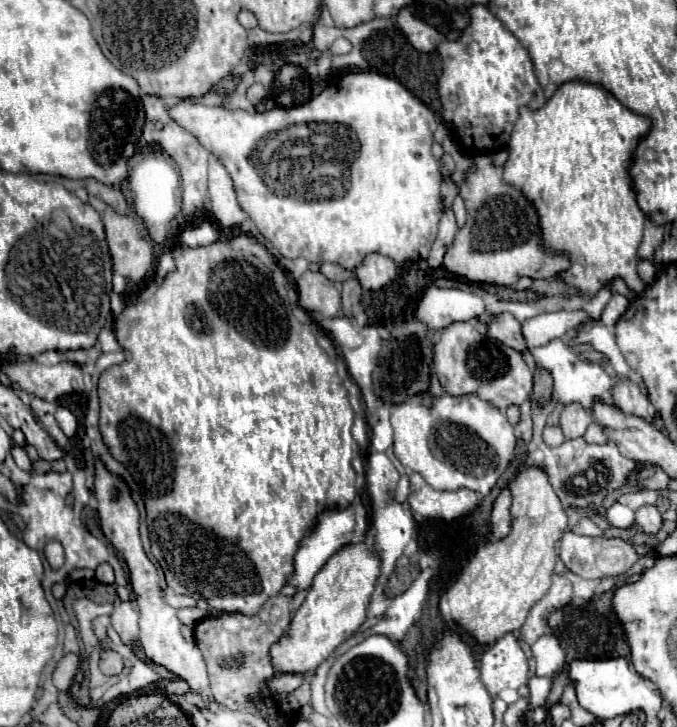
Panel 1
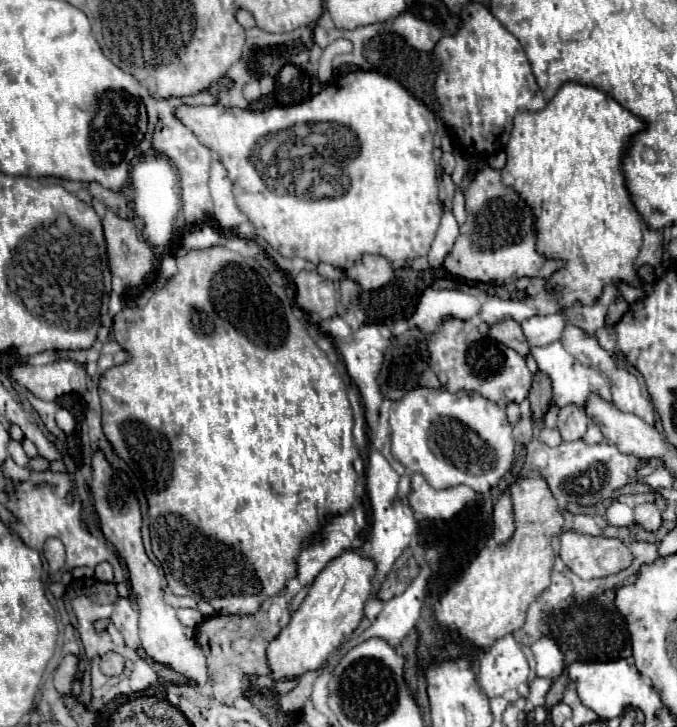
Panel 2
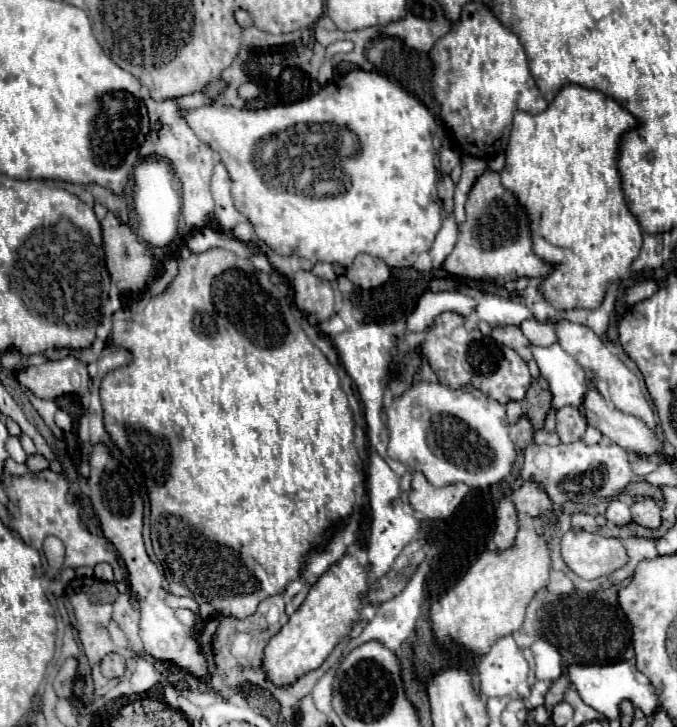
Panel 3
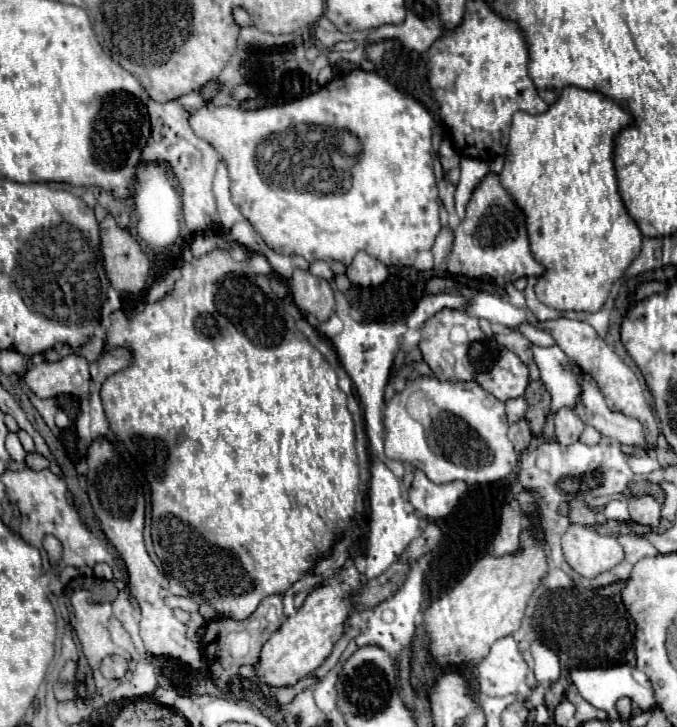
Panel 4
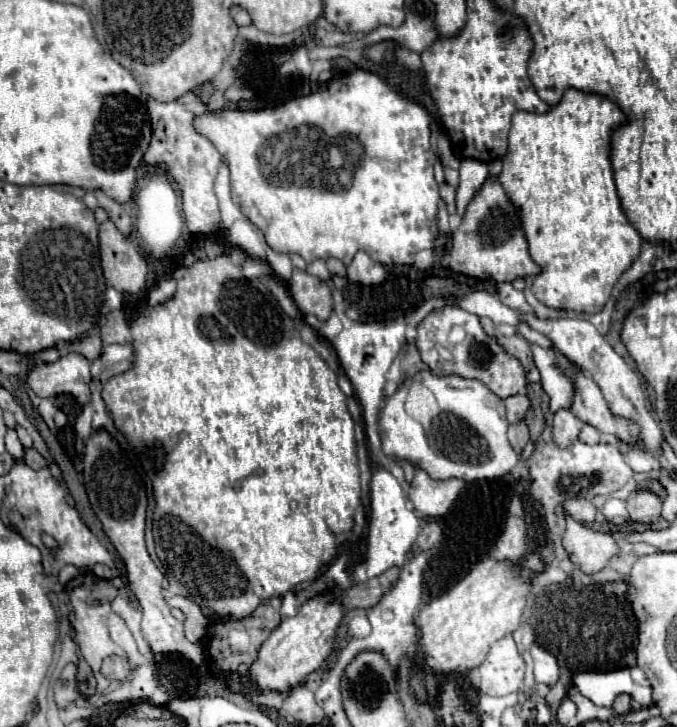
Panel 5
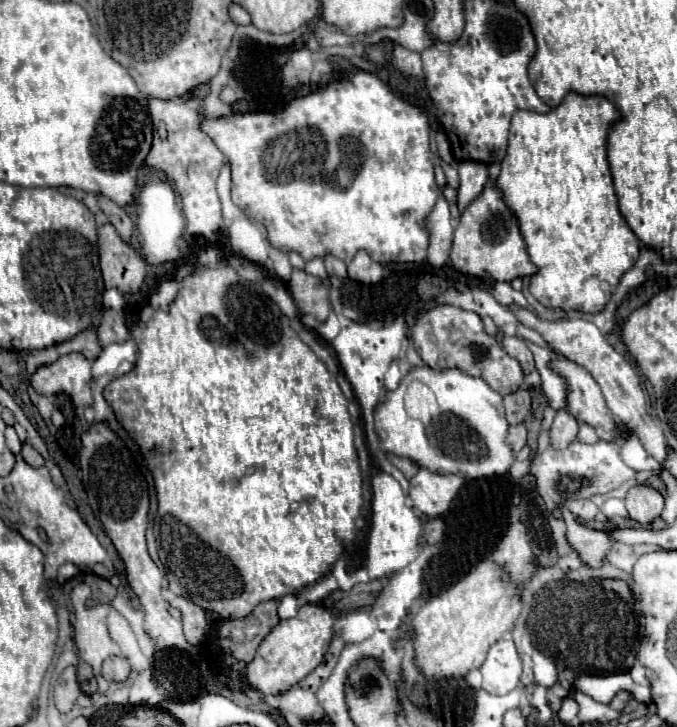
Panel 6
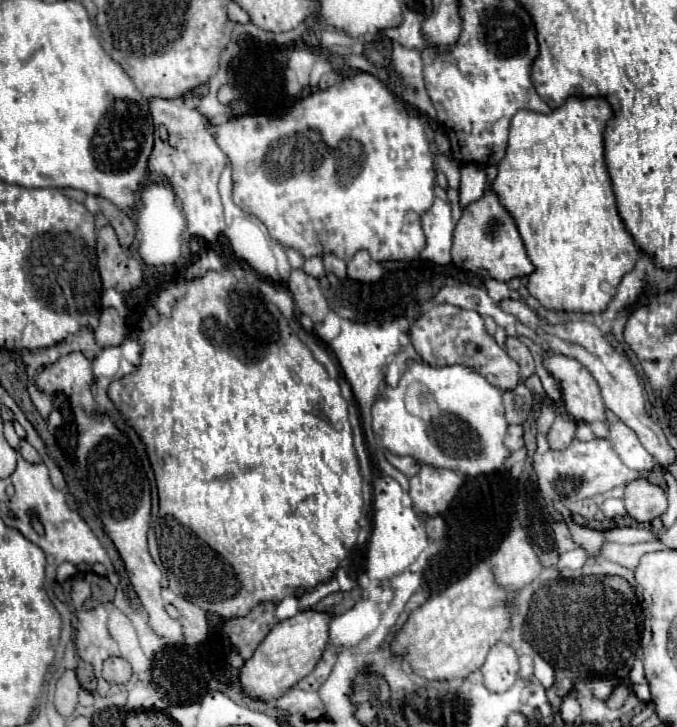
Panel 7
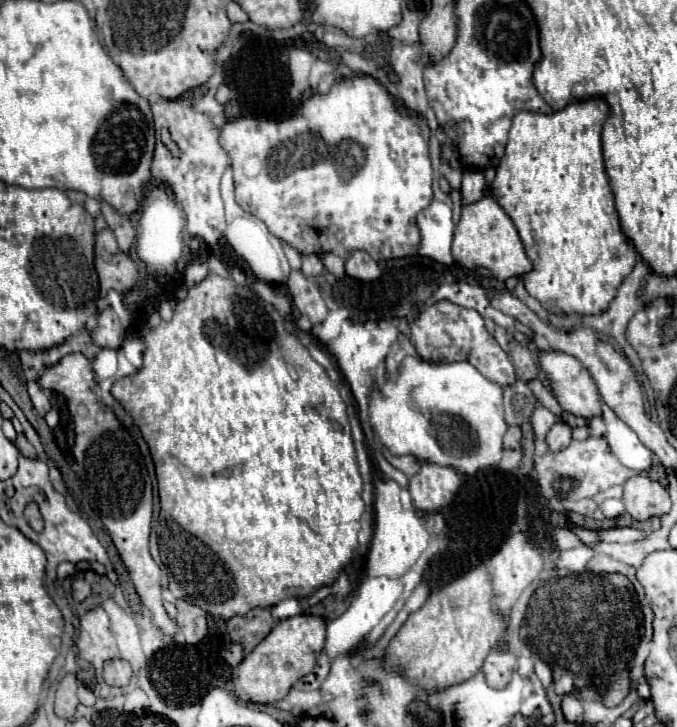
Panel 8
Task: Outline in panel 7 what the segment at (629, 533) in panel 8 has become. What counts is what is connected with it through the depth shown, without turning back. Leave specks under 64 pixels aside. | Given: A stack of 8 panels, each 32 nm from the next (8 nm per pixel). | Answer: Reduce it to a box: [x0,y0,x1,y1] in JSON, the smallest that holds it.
[602,528,652,544]

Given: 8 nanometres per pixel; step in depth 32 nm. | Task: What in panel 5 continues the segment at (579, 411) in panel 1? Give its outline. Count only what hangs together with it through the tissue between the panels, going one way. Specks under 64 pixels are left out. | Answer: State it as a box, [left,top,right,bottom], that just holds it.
[552,408,582,448]

